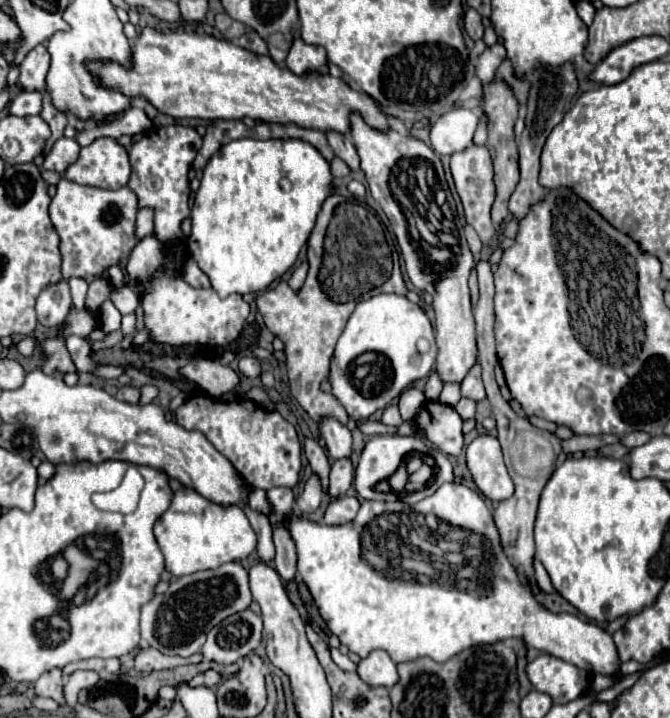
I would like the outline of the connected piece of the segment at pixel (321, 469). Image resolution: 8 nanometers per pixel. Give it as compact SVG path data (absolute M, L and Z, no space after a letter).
M309 438L305 440L303 450L305 450L305 454L307 454L307 460L309 460L315 476L319 478L321 490L327 494L327 490L329 490L329 468L331 468L331 466L329 466L329 460L327 460L325 450L323 450L315 440L309 440Z

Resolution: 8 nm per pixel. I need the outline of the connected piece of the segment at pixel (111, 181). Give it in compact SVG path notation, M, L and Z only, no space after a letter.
M97 138L81 148L79 160L69 166L65 178L85 186L117 190L127 186L127 174L131 176L127 150L115 138Z

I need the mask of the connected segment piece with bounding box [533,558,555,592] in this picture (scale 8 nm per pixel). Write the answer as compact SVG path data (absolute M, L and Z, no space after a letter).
M533 558L533 570L535 570L535 580L537 580L539 588L541 588L543 592L555 592L555 590L553 590L553 584L551 584L547 572L545 572L545 568L541 566L541 562L539 562L537 558Z

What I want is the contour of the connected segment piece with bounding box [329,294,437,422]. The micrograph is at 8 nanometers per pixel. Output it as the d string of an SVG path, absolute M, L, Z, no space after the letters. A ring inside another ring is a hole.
M399 294L371 296L369 300L361 300L355 306L355 310L337 342L337 348L335 348L335 354L331 360L331 374L329 374L329 380L333 384L333 396L345 406L345 410L351 418L355 418L357 422L367 420L375 410L385 408L393 398L397 398L415 380L429 376L431 368L435 366L435 356L437 356L437 346L435 346L433 328L431 328L427 314L423 312L423 308L419 304L413 304L405 296L399 296ZM363 352L383 354L391 362L391 380L375 396L363 396L351 384L351 380L347 376L349 364Z

